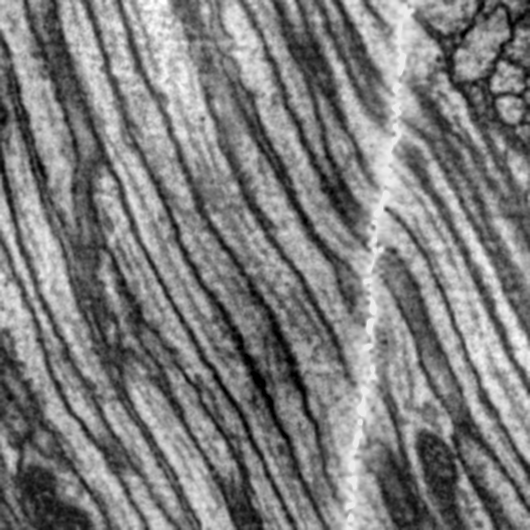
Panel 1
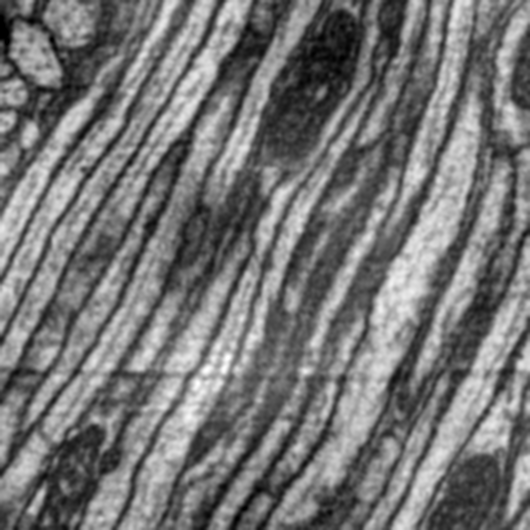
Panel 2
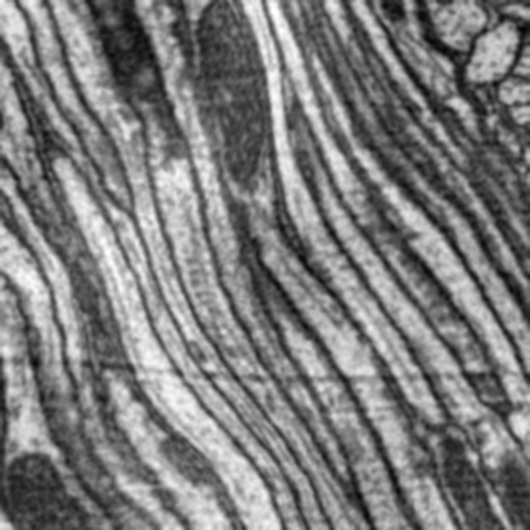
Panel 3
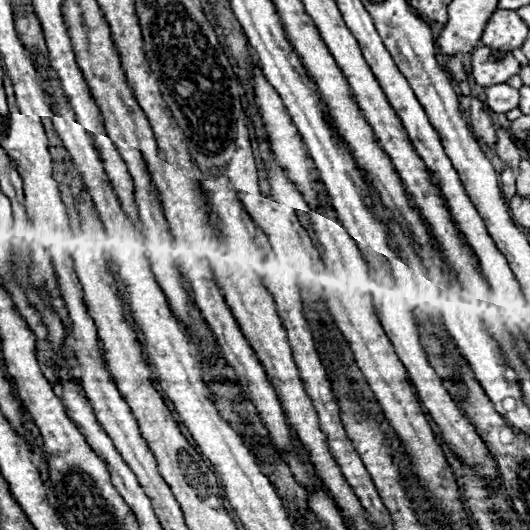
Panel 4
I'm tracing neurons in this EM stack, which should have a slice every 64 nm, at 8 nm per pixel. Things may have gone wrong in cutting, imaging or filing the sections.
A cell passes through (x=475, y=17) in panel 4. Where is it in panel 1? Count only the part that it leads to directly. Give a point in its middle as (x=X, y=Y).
(x=473, y=61)

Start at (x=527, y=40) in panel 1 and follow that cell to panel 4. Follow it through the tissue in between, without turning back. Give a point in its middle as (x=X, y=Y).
(x=507, y=31)

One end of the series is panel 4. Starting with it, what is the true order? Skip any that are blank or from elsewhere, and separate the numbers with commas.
4, 3, 2, 1

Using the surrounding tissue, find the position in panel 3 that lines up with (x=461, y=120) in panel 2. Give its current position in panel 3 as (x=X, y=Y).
(x=60, y=141)

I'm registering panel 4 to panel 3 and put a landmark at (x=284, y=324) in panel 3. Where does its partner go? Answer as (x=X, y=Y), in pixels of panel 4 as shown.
(x=319, y=323)

